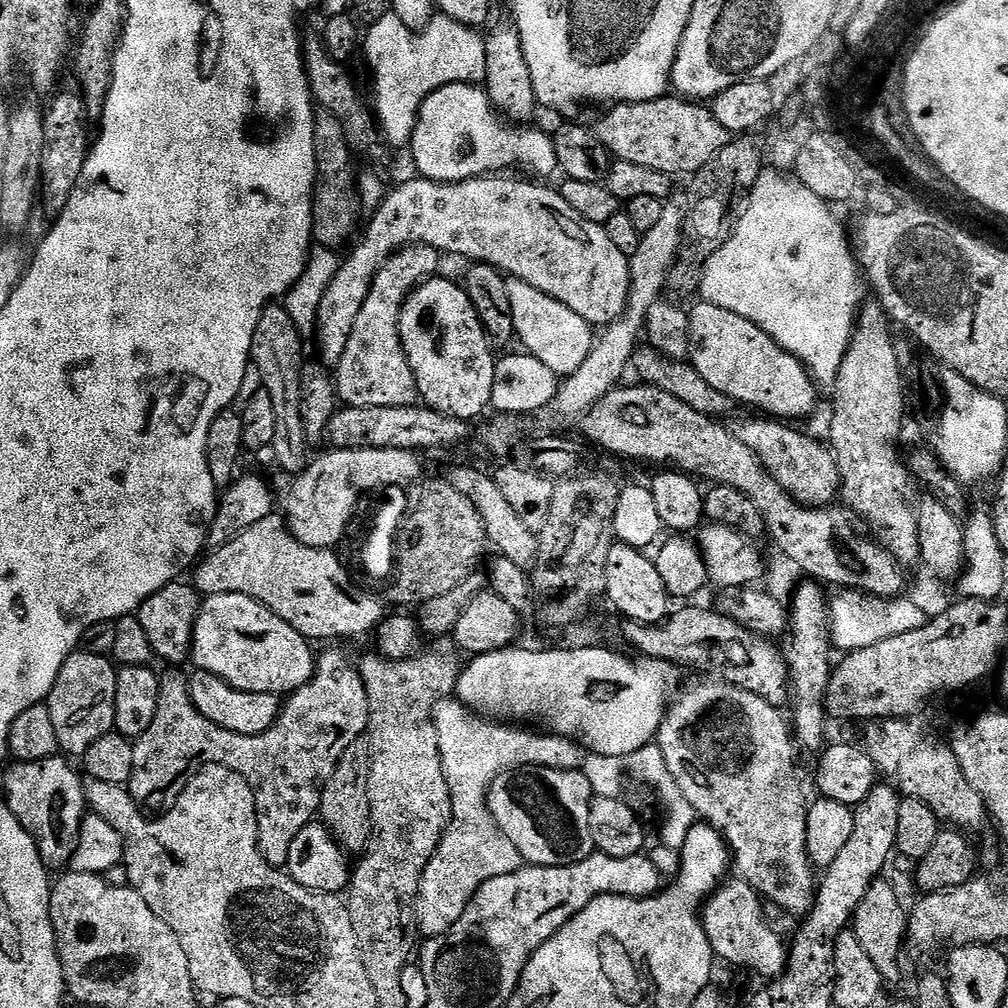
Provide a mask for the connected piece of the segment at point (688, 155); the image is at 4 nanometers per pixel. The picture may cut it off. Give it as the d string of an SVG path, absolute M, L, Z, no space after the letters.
M665 94L657 100L646 102L630 102L629 104L612 104L609 112L594 124L596 137L604 143L609 153L617 160L635 162L637 166L650 166L650 170L664 172L673 178L679 172L694 174L702 166L706 166L721 150L727 146L730 133L718 118L714 118L711 107L676 94Z

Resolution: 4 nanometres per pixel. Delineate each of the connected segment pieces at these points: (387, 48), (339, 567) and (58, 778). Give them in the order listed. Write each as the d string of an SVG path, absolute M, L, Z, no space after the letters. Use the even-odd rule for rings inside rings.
M391 14L384 16L375 24L367 25L366 31L362 36L362 56L368 59L368 68L372 71L372 76L376 79L376 104L374 100L374 111L378 121L378 127L386 141L389 149L395 148L407 149L412 143L412 129L416 126L416 116L420 113L420 107L425 98L434 90L438 90L447 84L476 84L483 81L486 77L486 46L484 45L484 36L475 28L469 28L466 24L459 24L456 20L451 20L449 16L437 14L433 16L432 21L424 27L422 32L414 33L406 26L402 26L402 21Z
M273 514L262 518L262 522L254 522L254 526L221 548L212 548L195 565L194 587L205 597L246 594L246 598L262 602L282 622L294 626L309 642L348 640L351 636L375 633L386 615L385 605L371 591L356 588L336 554L327 548L298 542L288 528L287 519Z
M60 754L38 762L12 762L7 765L7 767L9 766L8 773L4 776L2 799L10 806L14 818L18 818L18 822L22 822L22 826L28 831L30 838L34 838L44 867L49 870L55 870L55 868L67 869L71 865L74 850L78 846L80 827L86 815L84 780L81 773L79 771L76 773L67 762L69 763Z

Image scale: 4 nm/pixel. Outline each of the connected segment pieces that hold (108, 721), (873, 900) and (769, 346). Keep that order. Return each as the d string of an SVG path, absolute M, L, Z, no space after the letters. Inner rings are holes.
M83 650L68 655L46 701L54 731L58 733L61 753L83 758L98 738L115 729L117 671L117 665L107 656Z
M877 878L866 890L866 898L858 902L858 910L850 921L851 931L855 932L858 942L862 942L862 950L866 950L877 968L878 974L882 974L885 985L900 984L904 980L904 948L906 949L906 937L908 935L908 912L906 904L900 901L896 888L887 884L884 878Z
M700 302L696 309L691 309L688 317L690 322L690 363L715 390L728 395L737 405L749 404L752 408L761 408L761 413L772 418L779 418L784 422L796 422L803 416L808 416L816 408L816 391L818 385L804 363L794 354L784 348L779 348L754 322L734 314L730 310L722 310L722 306L714 306L707 302Z

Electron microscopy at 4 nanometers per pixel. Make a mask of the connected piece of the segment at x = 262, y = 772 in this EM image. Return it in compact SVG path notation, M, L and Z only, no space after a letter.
M344 652L319 653L316 672L312 675L310 683L291 693L283 701L280 715L276 717L270 730L253 736L222 730L214 722L202 718L202 714L198 714L190 698L188 681L189 677L183 676L180 670L168 670L168 673L160 676L158 711L154 713L154 722L150 722L150 730L135 737L132 745L134 774L128 779L126 785L128 792L141 809L152 814L160 814L174 807L182 790L186 790L190 778L198 775L206 765L225 764L230 770L242 774L242 778L246 778L246 782L252 787L256 799L261 845L276 844L275 863L280 866L287 865L290 842L294 842L300 831L317 819L320 811L320 795L330 774L334 774L339 759L355 739L367 733L368 699L359 667Z

